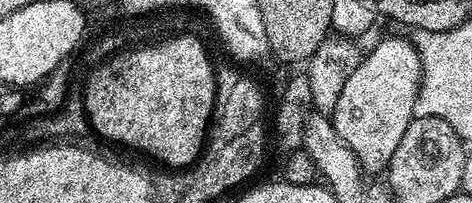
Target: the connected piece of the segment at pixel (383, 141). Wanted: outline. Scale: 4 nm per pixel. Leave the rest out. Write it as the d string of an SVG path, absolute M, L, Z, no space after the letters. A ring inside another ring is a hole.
M392 36L389 40L380 40L369 52L363 53L360 64L346 78L346 86L342 86L342 95L338 97L338 106L330 117L334 130L341 134L360 132L364 141L355 145L356 157L360 159L361 169L368 174L383 173L388 167L394 150L398 150L398 142L402 142L402 134L406 134L406 126L414 119L412 111L420 89L420 49L414 43L403 40L400 36Z

